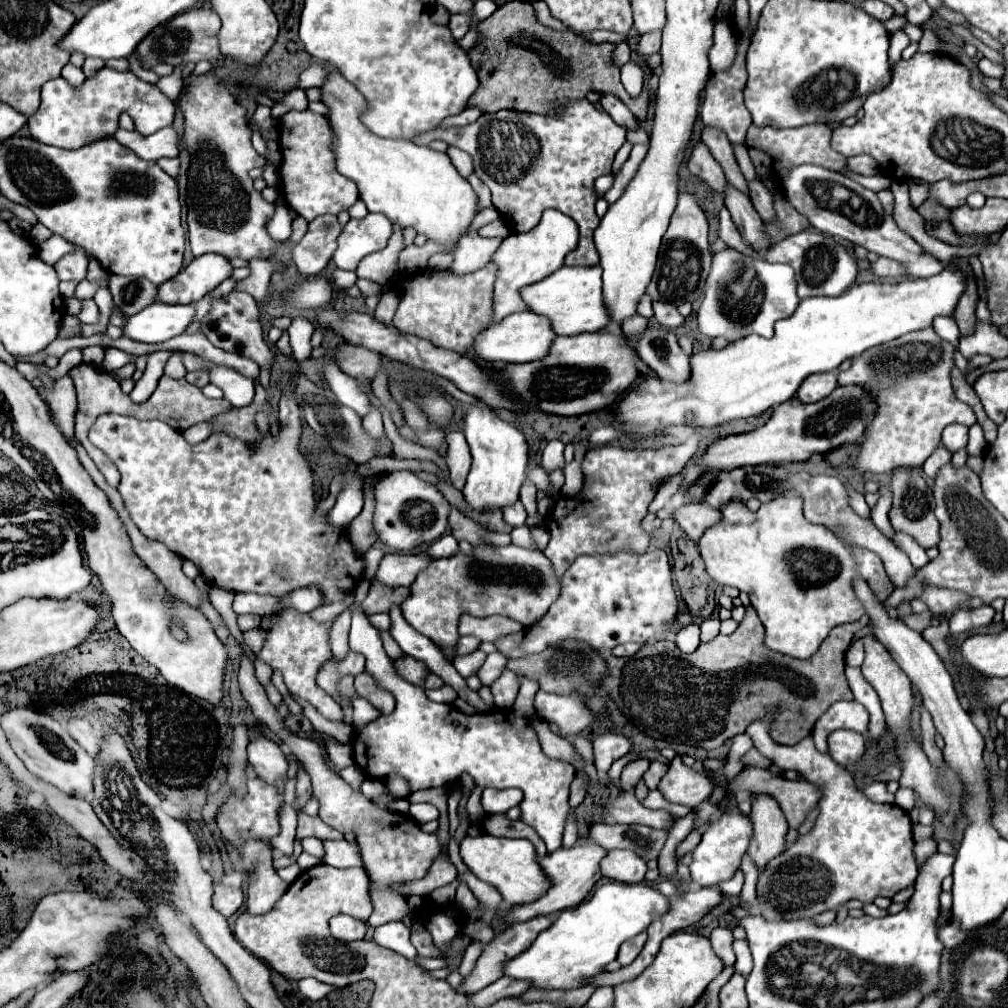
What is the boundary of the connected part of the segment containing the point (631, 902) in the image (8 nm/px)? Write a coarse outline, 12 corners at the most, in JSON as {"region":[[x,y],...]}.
{"region":[[607,881],[565,909],[503,975],[583,987],[669,909],[651,885]]}

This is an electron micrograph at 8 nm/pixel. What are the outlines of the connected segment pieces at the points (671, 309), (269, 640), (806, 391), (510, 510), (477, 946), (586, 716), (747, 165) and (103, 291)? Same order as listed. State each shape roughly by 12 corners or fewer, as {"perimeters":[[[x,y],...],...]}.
{"perimeters":[[[653,301],[655,319],[665,327],[685,321],[671,303]],[[281,611],[257,659],[293,697],[343,723],[315,683],[331,657],[331,623]],[[833,371],[811,375],[803,381],[797,397],[817,403],[839,385]],[[517,501],[505,507],[503,519],[513,527],[523,525],[527,513]],[[473,940],[467,947],[458,972],[466,977],[472,971],[482,944]],[[535,695],[535,711],[563,735],[577,735],[593,713],[577,695]],[[735,145],[735,159],[745,179],[755,179],[755,169],[747,155],[747,147]],[[101,285],[95,303],[101,311],[97,331],[105,333],[109,315],[115,309],[109,289]]]}

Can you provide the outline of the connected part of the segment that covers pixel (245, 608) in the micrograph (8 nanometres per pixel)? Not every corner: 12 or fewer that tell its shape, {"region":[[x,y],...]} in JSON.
{"region":[[237,593],[235,613],[273,615],[283,601],[269,595]]}

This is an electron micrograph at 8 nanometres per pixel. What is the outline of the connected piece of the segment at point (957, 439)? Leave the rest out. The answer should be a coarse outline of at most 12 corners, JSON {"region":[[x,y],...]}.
{"region":[[950,424],[941,442],[953,454],[966,447],[968,428]]}

